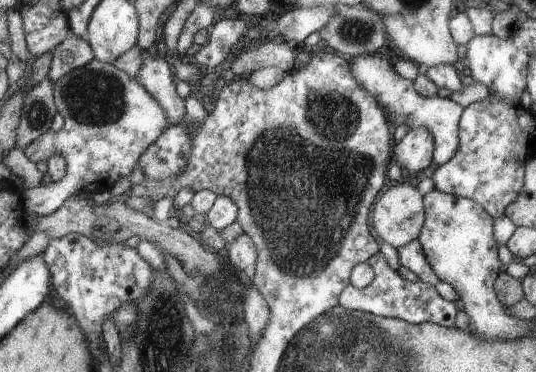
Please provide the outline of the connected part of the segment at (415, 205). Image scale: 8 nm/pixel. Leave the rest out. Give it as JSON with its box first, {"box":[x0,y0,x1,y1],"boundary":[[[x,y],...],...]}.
{"box":[373,182,426,249],"boundary":[[[399,182],[387,188],[377,201],[373,228],[383,242],[398,249],[418,238],[426,215],[423,194],[417,186]]]}

